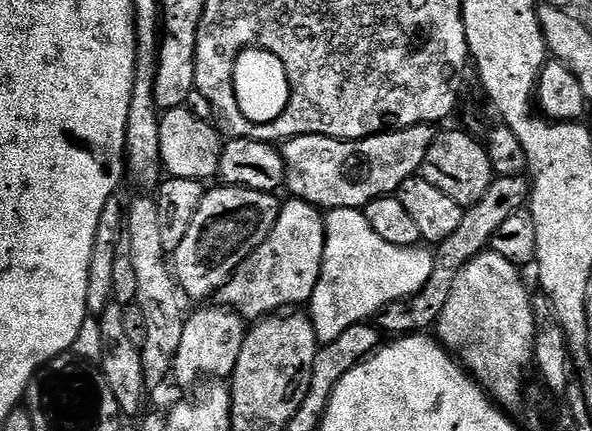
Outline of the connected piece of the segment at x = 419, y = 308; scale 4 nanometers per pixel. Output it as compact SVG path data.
M524 176L493 177L490 188L478 204L467 207L458 229L446 240L442 240L434 250L432 275L426 280L418 293L413 294L407 301L392 302L378 315L378 326L385 335L407 336L409 334L422 334L431 331L437 320L442 316L442 308L446 308L446 300L450 300L450 291L454 288L454 280L458 280L458 272L474 260L474 256L485 253L492 245L492 237L498 228L514 212L525 209L530 202L530 182Z

